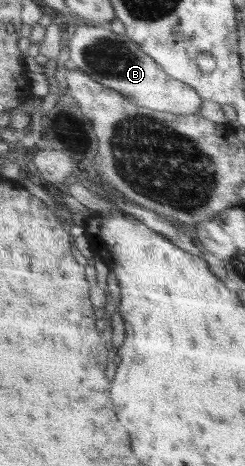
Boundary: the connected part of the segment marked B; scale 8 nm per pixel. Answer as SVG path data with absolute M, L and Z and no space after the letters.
M76 23L73 24L67 45L69 58L79 70L88 74L95 82L124 94L139 106L153 111L165 110L188 115L199 112L203 104L202 98L194 88L163 72L138 44L125 34L116 36L110 28Z

